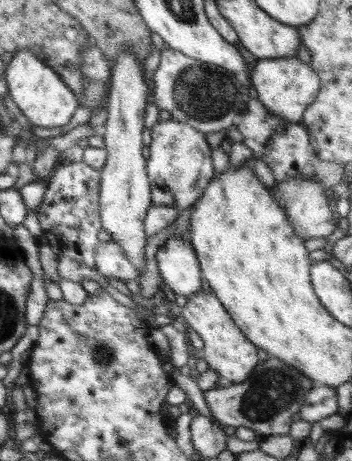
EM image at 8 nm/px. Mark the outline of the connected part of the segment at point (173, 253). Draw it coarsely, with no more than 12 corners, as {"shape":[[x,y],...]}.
{"shape":[[188,238],[157,250],[159,275],[173,293],[202,290],[201,268]]}

